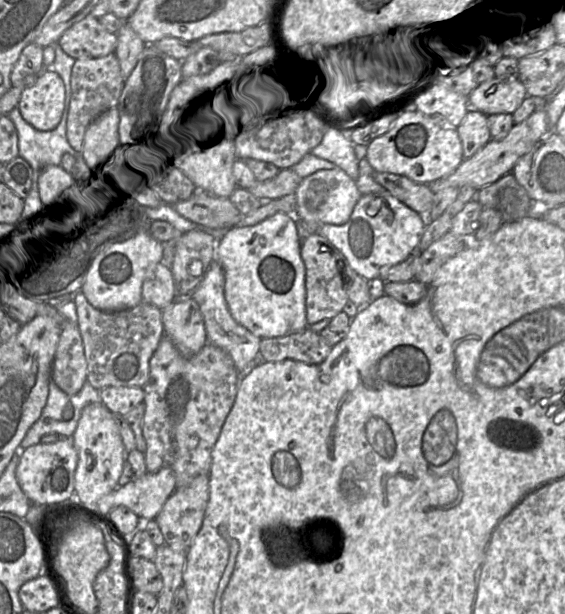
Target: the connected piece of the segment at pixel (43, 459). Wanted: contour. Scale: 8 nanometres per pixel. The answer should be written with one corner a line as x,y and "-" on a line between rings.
62,437
49,444
37,443
20,449
16,479
30,503
43,505
62,502
73,498
77,462
78,455
71,438

